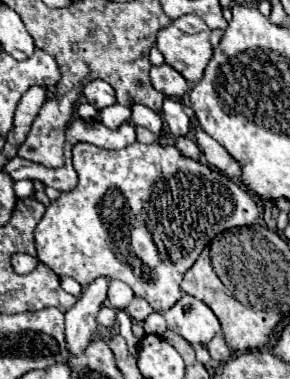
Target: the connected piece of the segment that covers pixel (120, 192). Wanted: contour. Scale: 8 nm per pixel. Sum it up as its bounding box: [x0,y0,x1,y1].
[36,142,258,312]

